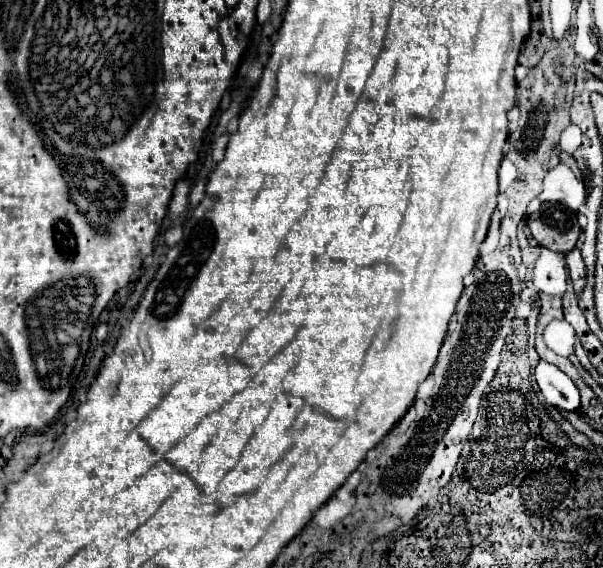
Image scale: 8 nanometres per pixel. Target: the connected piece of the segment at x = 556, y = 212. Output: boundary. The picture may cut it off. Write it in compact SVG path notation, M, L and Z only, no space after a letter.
M542 203L540 209L528 217L528 227L538 245L560 253L572 251L580 235L576 213L558 203Z

